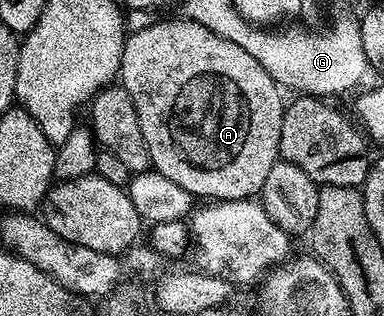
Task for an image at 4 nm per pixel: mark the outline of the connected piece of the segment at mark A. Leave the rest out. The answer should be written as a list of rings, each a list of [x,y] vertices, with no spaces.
[[[176,17],[170,23],[153,23],[150,27],[141,27],[137,32],[130,34],[125,40],[125,48],[121,50],[121,70],[119,72],[120,86],[125,88],[134,102],[135,113],[138,114],[139,129],[142,133],[142,141],[149,151],[149,161],[152,170],[169,181],[174,181],[183,187],[192,196],[213,201],[220,200],[241,200],[258,196],[267,178],[267,173],[271,167],[279,160],[279,137],[281,136],[281,122],[285,116],[286,104],[281,103],[282,88],[247,53],[247,49],[239,49],[239,45],[234,45],[232,41],[227,41],[227,37],[219,37],[211,33],[203,25],[199,25],[194,19]]]

